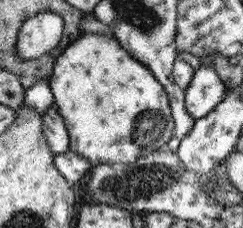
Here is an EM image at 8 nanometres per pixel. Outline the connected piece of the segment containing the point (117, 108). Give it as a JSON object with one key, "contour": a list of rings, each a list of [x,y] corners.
{"contour":[[[81,35],[57,57],[50,77],[55,106],[61,118],[65,119],[70,137],[70,150],[79,151],[78,154],[85,156],[94,166],[116,163],[133,165],[143,155],[141,147],[151,145],[151,151],[155,151],[165,143],[163,133],[167,131],[167,119],[171,119],[173,114],[169,111],[166,88],[142,61],[133,59],[129,52],[123,51],[122,45],[113,36]]]}

